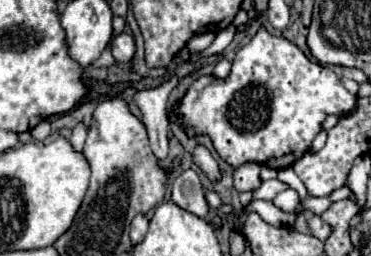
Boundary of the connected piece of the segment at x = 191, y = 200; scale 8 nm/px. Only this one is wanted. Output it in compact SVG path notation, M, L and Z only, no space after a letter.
M183 170L175 182L173 182L173 202L199 216L199 218L207 218L209 216L209 204L205 200L205 190L201 186L201 180L199 176L193 172L193 170Z

